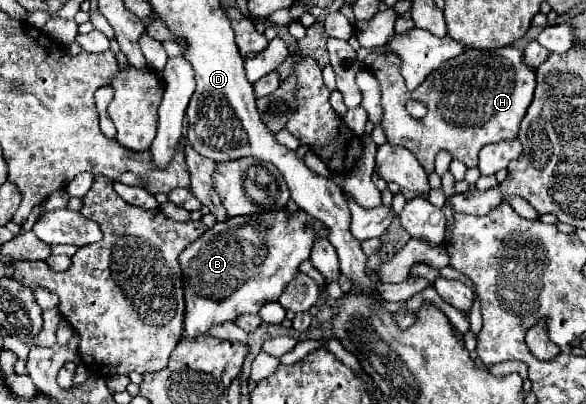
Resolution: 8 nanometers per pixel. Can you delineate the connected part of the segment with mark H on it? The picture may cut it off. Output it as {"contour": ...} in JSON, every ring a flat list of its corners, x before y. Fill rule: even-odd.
{"contour":[[516,47,466,49,458,57,444,61,440,69,414,91,406,89,400,75,400,59,392,53,382,53,366,71,380,83,380,125,388,143,412,151,426,173,434,171,434,157,440,149,448,149,452,157,466,163,466,167,476,167,478,153,484,145,514,139,536,87,534,69,524,63,524,51],[424,99,434,99,434,107,428,107,422,119,414,119,406,111,406,103,420,101,426,105]]}

